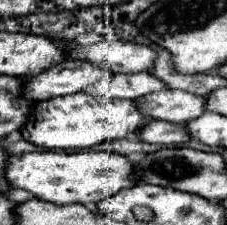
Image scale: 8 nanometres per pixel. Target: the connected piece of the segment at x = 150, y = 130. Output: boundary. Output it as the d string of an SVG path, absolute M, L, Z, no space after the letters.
M149 120L147 126L143 126L137 132L137 138L141 142L169 146L169 144L187 142L189 140L189 134L185 132L183 124L171 124L171 122L163 122L163 120Z

